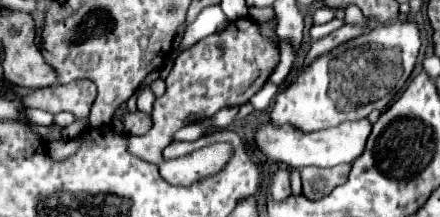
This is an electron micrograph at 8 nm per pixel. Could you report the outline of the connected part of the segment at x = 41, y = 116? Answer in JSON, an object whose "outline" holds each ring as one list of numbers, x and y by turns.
{"outline":[[26,109,25,114,26,118,36,125,50,126,54,121,52,114,39,109]]}

